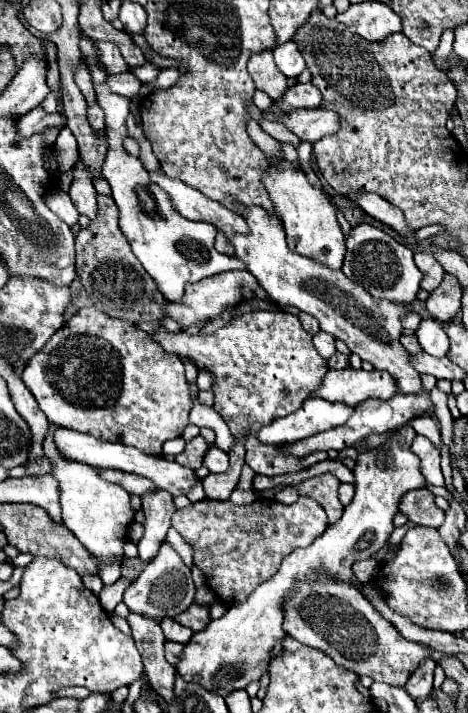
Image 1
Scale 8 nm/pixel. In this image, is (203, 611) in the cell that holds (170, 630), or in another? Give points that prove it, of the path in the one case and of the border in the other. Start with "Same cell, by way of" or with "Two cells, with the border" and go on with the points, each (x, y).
Two cells, with the border (172, 617), (172, 619), (175, 620), (175, 622), (179, 622), (179, 624), (186, 626), (188, 629), (191, 629), (194, 633)

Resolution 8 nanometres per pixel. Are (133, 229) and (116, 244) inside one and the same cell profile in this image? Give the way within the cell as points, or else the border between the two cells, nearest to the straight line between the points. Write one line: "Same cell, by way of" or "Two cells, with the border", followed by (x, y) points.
Two cells, with the border (112, 197), (119, 211), (121, 232), (129, 241), (133, 254), (139, 259), (147, 274), (155, 281), (157, 290)

